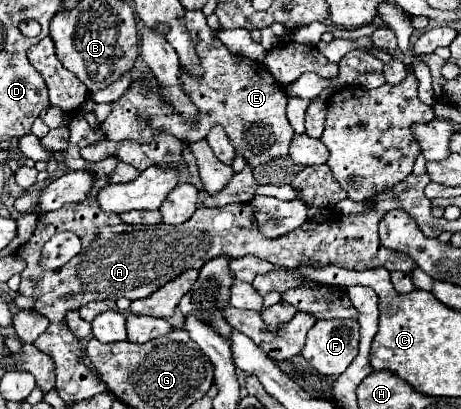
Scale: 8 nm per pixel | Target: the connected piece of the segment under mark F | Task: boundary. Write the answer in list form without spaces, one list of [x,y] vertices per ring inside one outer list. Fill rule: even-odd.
[[[318,320],[300,352],[304,360],[320,374],[342,374],[358,356],[360,324],[356,320]]]

